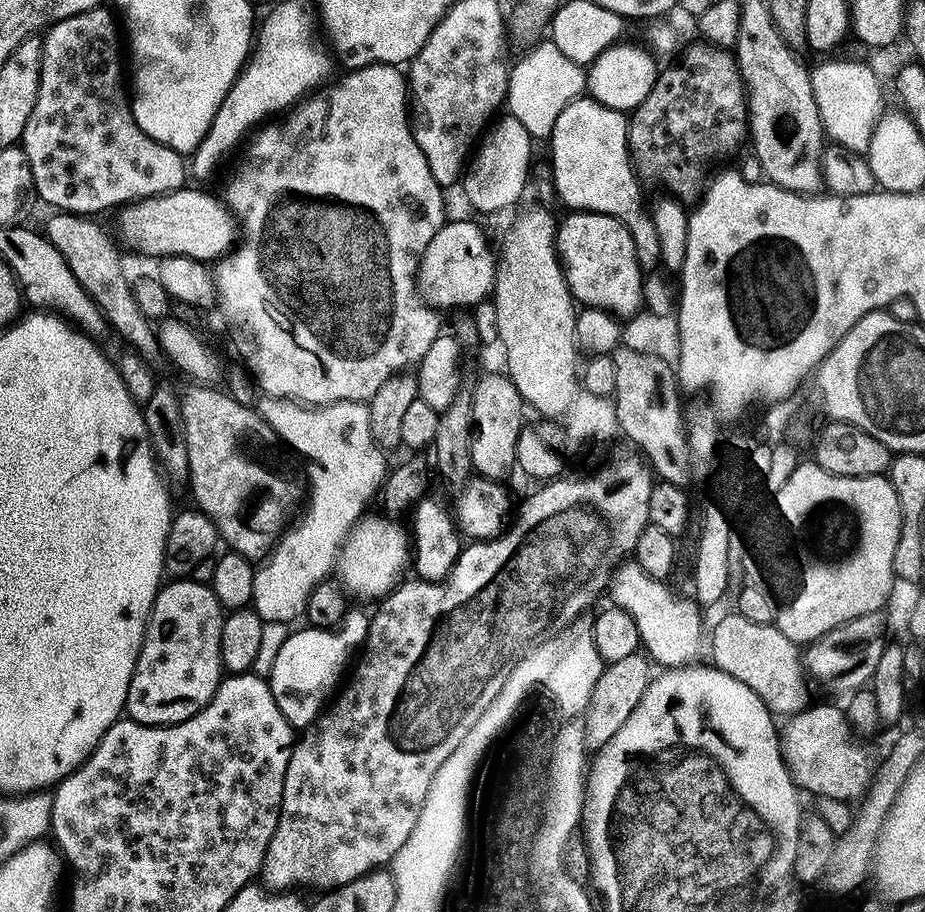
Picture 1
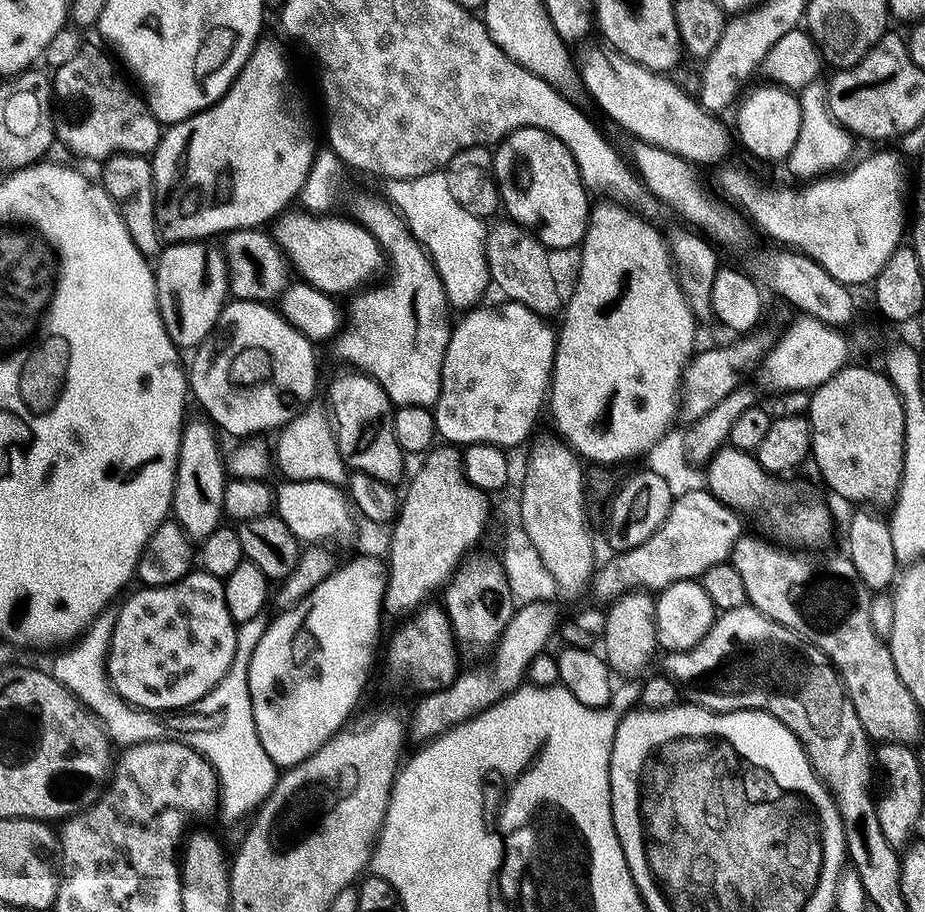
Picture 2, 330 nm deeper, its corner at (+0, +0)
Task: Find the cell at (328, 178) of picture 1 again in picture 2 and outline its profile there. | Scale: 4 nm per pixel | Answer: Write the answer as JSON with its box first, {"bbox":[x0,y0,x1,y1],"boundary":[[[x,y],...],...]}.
{"bbox":[334,197,453,408],"boundary":[[[358,197],[354,216],[379,242],[390,272],[392,268],[392,277],[381,288],[361,290],[347,301],[347,326],[340,329],[334,340],[336,356],[355,371],[373,376],[393,405],[432,408],[440,396],[442,366],[453,330],[453,325],[448,324],[450,305],[442,278],[427,250],[413,238],[404,217],[387,199]]]}

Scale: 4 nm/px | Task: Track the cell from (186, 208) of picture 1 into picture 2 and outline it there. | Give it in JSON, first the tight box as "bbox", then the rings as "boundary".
{"bbox":[274,210,386,298],"boundary":[[[299,210],[300,212],[292,211],[285,211],[275,221],[274,227],[276,227],[276,232],[274,231],[274,239],[276,245],[288,257],[289,265],[291,265],[295,275],[301,281],[312,284],[318,290],[328,293],[331,297],[344,298],[349,294],[355,294],[361,291],[369,283],[367,280],[375,272],[380,272],[383,268],[385,271],[386,257],[380,248],[379,242],[355,219],[349,218],[349,220],[342,220],[336,216],[337,214],[313,214],[307,210]]]}

